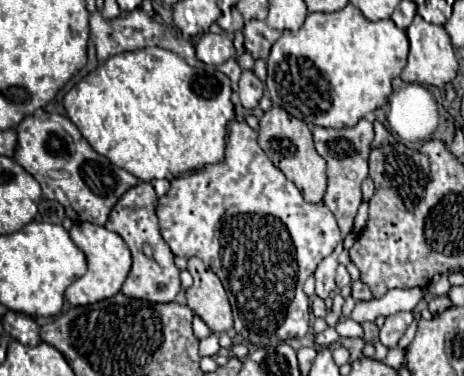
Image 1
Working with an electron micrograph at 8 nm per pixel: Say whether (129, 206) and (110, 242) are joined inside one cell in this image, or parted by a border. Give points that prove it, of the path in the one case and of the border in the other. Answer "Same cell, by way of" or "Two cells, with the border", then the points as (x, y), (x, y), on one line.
Two cells, with the border (105, 225), (108, 230), (116, 232), (116, 234), (122, 237), (122, 240), (128, 245), (131, 252), (131, 270), (122, 286), (121, 293)

